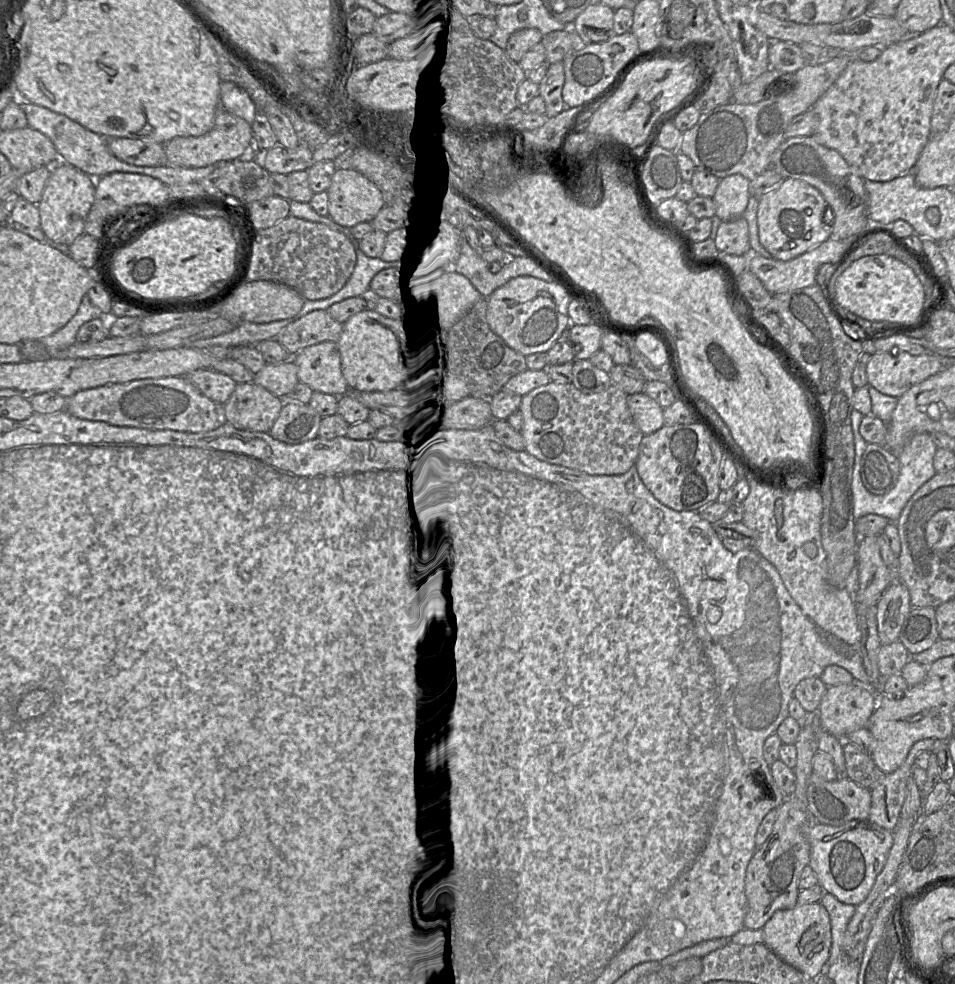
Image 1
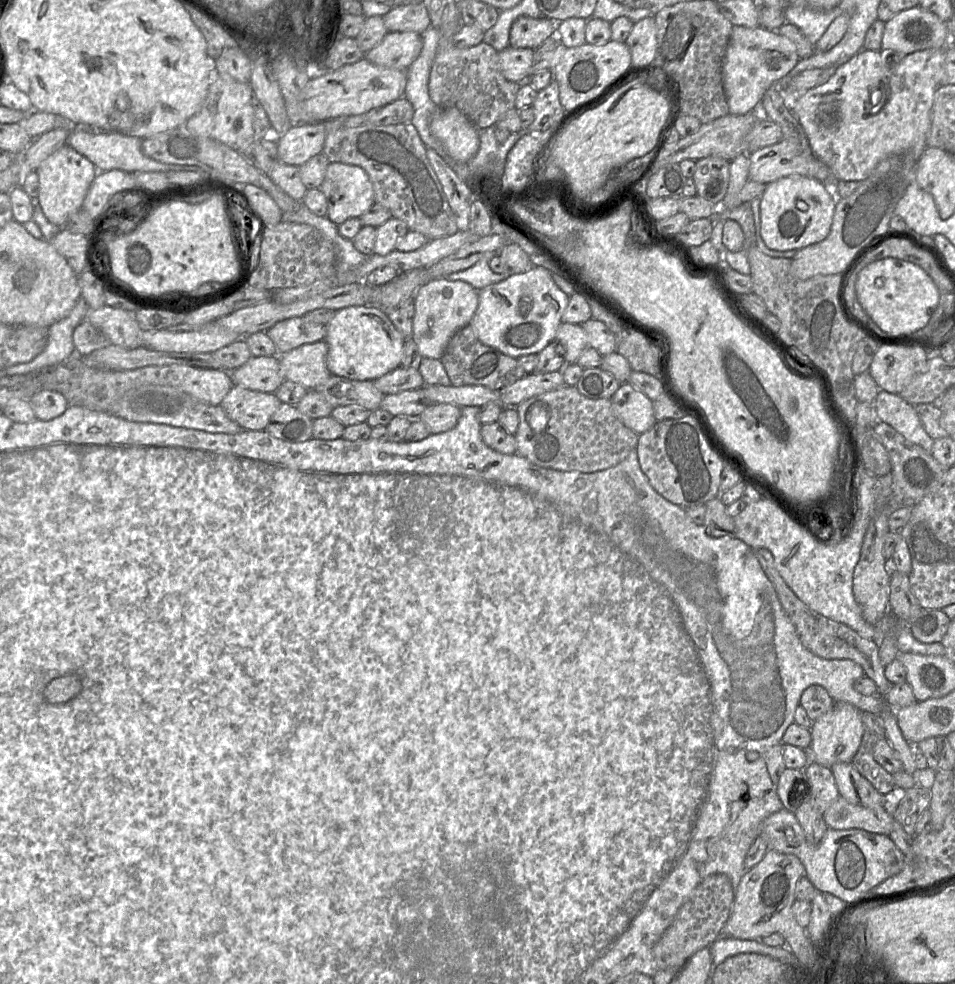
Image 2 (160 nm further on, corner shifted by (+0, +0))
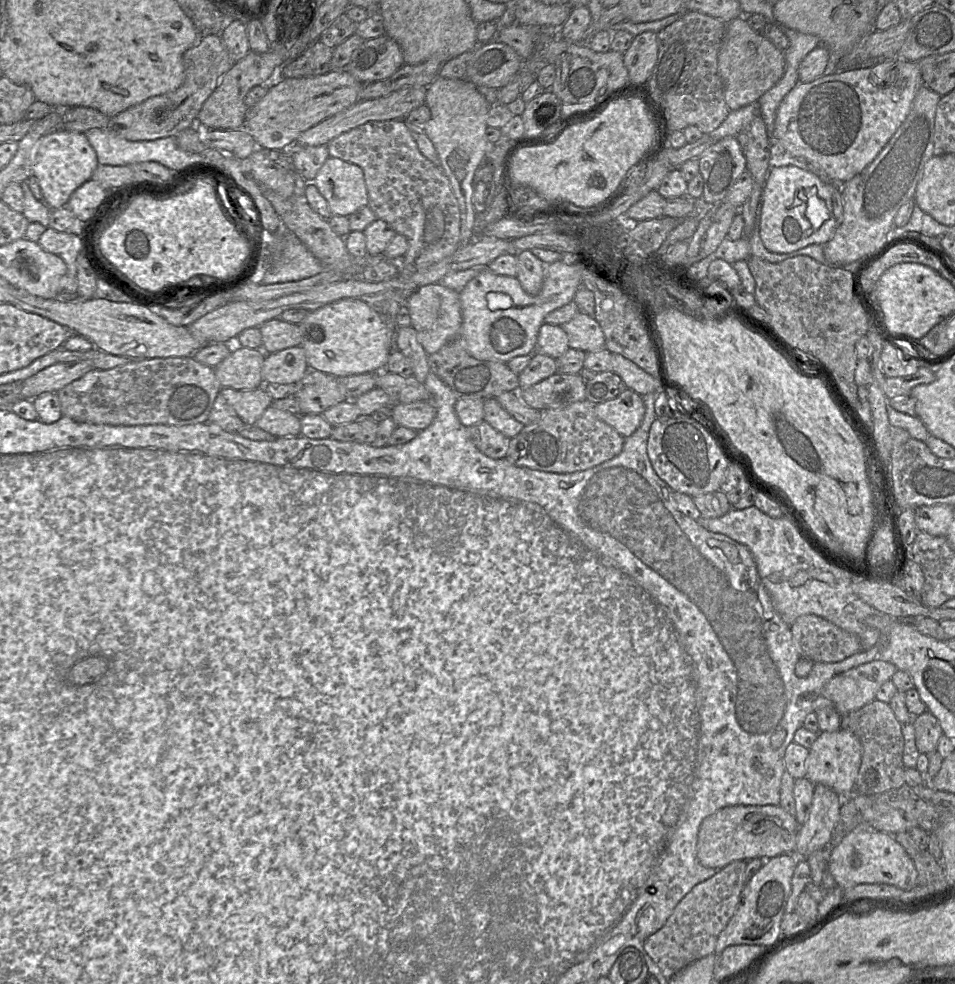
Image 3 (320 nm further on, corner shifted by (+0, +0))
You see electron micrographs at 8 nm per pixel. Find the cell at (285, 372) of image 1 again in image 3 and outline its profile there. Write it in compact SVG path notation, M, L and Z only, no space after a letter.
M232 344L231 354L214 368L221 387L254 390L264 386L261 372L265 356L261 349Z

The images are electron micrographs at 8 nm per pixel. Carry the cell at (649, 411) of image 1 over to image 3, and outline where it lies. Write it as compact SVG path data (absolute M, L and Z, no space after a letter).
M626 388L614 399L595 404L595 413L599 419L626 438L640 426L645 406L641 395Z

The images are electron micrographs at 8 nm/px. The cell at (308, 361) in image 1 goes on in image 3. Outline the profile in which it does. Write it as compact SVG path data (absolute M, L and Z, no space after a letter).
M290 347L266 354L262 366L264 384L296 384L309 370L303 347Z

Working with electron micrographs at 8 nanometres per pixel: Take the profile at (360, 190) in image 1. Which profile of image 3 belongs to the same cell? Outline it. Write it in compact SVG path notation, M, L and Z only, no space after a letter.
M329 156L312 183L327 201L333 216L349 216L368 205L368 192L364 172L356 164Z

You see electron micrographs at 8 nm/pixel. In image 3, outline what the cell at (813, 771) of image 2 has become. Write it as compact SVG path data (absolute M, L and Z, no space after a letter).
M822 784L814 786L809 817L800 826L797 834L794 855L798 859L805 859L811 853L829 845L840 818L842 802L843 798L831 788Z

